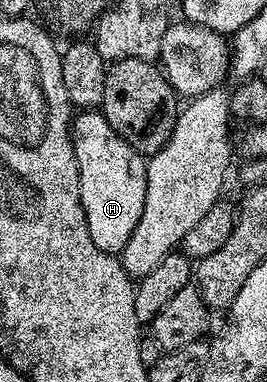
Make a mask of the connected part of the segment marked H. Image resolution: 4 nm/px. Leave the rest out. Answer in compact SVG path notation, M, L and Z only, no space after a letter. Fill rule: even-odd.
M98 109L84 110L71 119L71 143L79 165L79 195L89 224L89 236L101 252L119 256L145 208L147 162L105 120Z

